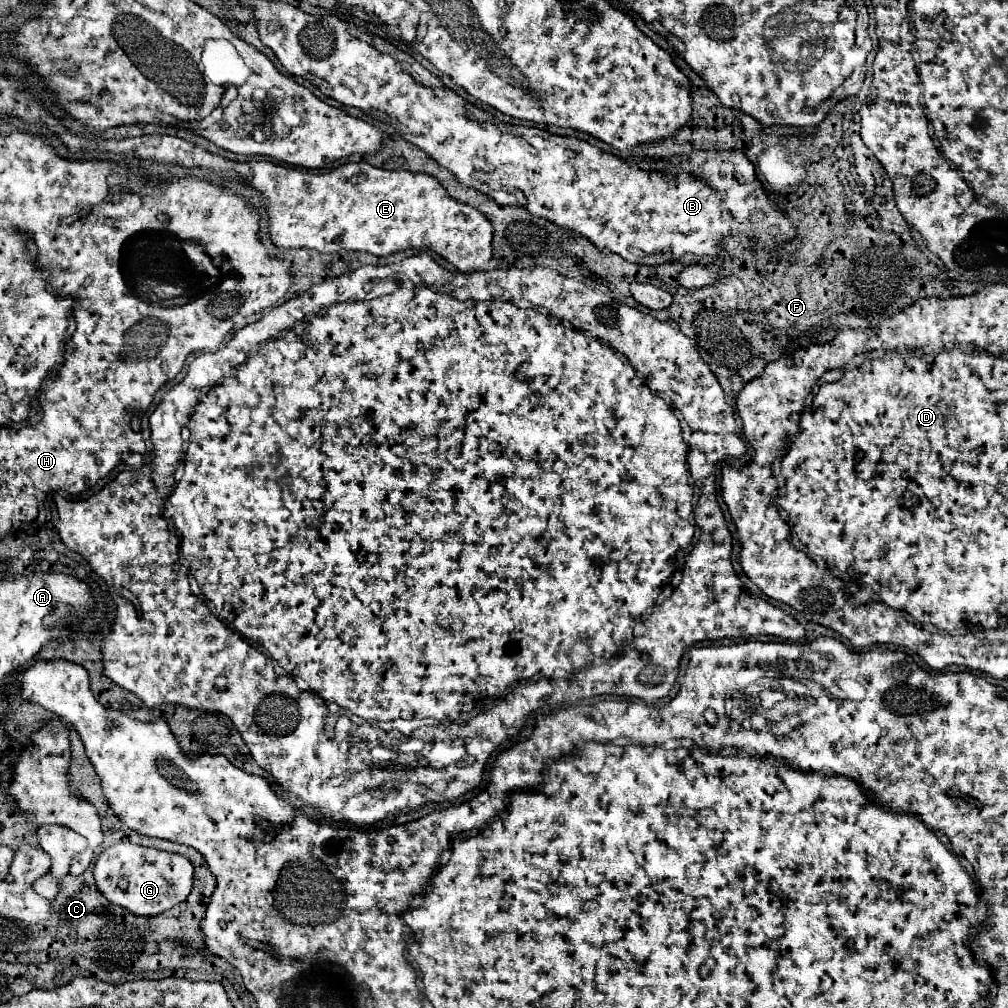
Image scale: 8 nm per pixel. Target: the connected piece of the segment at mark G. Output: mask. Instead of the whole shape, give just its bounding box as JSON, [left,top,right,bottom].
[93,843,193,917]

